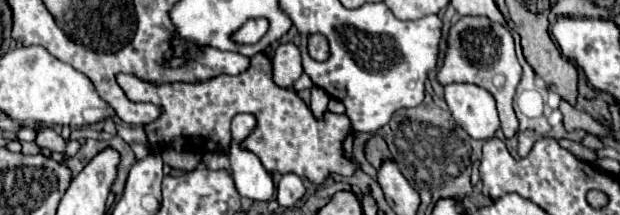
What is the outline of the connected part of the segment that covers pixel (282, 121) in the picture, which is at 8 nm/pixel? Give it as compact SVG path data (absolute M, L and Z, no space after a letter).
M256 53L250 59L252 65L236 77L212 77L212 81L198 83L150 83L140 81L126 73L118 73L116 81L134 103L154 103L162 107L162 115L144 125L148 137L148 149L152 153L162 151L162 145L176 151L214 153L230 149L230 121L236 113L252 113L256 117L256 129L244 139L244 149L256 153L268 169L268 173L296 173L306 177L314 185L322 185L332 173L354 175L358 163L354 157L344 155L344 141L348 135L356 135L348 115L324 113L324 121L312 117L310 107L298 97L294 89L282 89L272 81L272 61L266 53Z

